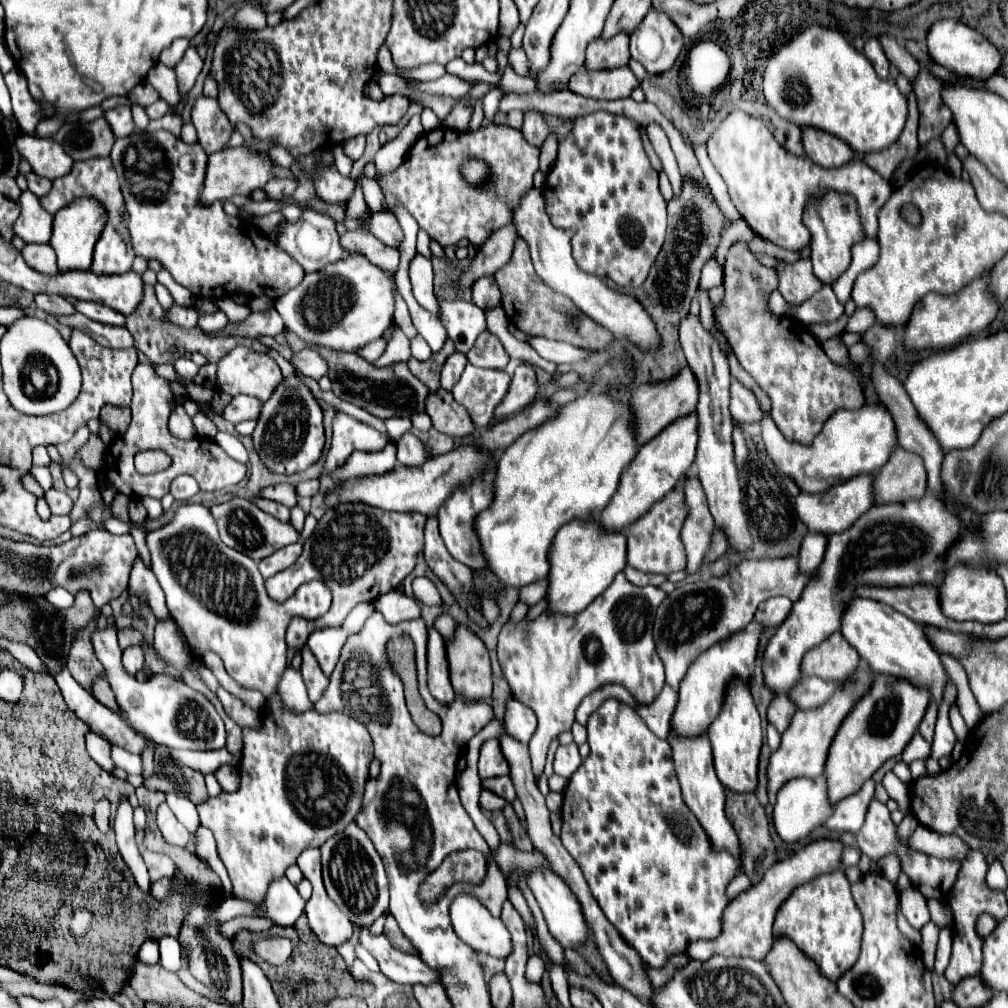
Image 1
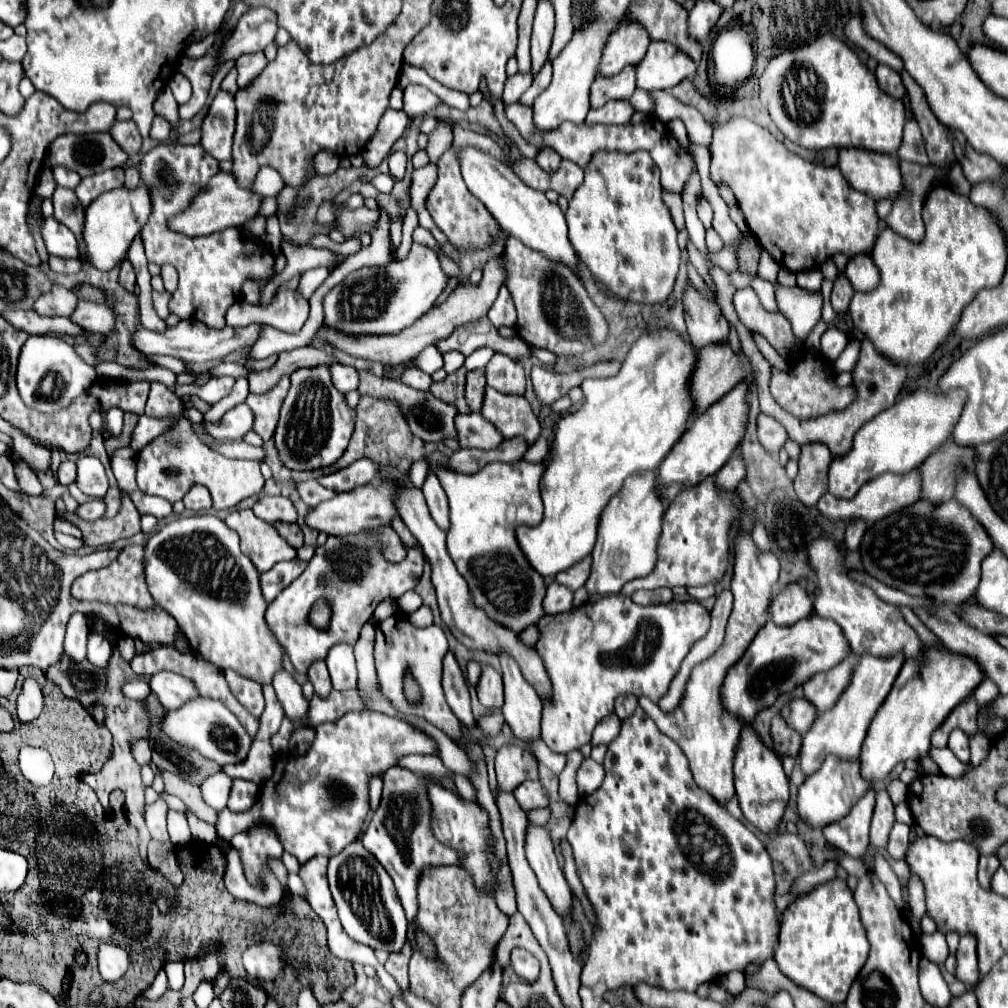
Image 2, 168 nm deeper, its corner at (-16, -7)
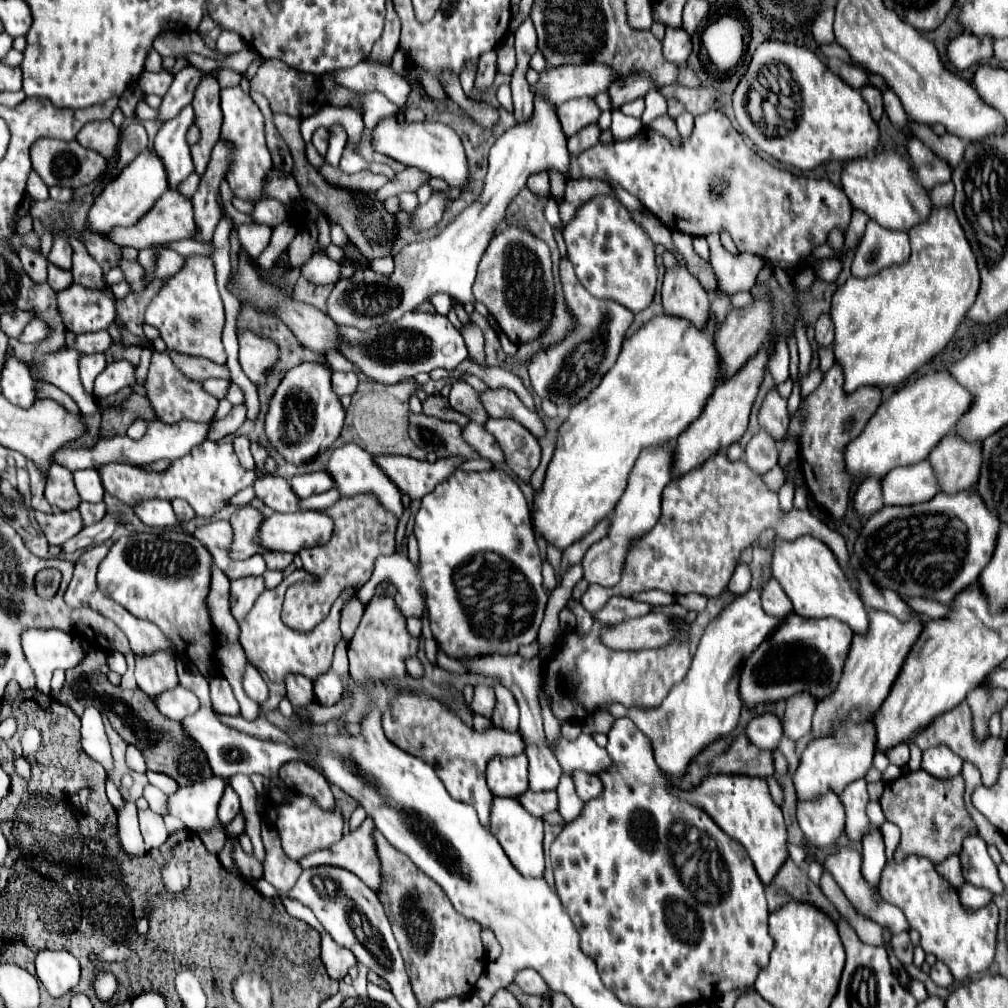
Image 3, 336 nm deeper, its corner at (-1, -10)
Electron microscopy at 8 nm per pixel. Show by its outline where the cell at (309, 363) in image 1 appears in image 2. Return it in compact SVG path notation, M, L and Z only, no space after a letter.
M330 365L330 375L332 375L332 383L340 393L348 393L352 389L358 387L358 371L354 367L348 365Z

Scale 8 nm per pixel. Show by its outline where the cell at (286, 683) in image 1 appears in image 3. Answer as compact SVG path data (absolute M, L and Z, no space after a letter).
M247 666L245 668L245 680L243 680L243 688L245 688L245 694L249 694L251 698L259 698L259 702L265 702L267 696L269 696L269 690L267 690L267 684L263 680L263 676L259 674L259 670L255 670L253 666Z

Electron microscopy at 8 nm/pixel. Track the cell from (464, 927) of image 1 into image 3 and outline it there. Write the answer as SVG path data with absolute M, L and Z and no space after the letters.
M521 970L515 976L515 984L525 992L525 994L533 994L539 998L547 998L547 994L551 994L549 986L545 984L545 980L535 972L535 970Z

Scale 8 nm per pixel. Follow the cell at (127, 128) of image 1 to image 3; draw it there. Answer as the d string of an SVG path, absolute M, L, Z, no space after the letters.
M101 120L101 122L89 122L81 128L77 134L77 142L85 148L91 148L105 158L115 156L117 152L117 142L119 142L119 132L111 124L111 120Z

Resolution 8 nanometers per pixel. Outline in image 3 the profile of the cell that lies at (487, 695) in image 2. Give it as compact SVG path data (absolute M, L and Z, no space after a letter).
M477 686L475 688L475 698L471 704L471 710L475 714L481 714L485 718L491 718L491 712L495 708L495 692L491 686Z

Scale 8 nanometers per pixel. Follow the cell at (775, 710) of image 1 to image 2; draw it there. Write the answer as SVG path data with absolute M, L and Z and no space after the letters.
M776 715L772 719L772 739L774 739L774 751L780 757L800 753L802 737L796 735L796 731L792 731L792 727L788 727L788 723L784 723L784 719L780 719L780 715Z

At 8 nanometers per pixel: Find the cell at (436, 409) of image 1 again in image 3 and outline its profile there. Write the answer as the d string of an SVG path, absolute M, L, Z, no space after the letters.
M469 422L463 428L463 438L465 442L469 442L483 458L491 460L493 466L501 466L503 464L503 454L501 454L501 446L497 446L497 440L481 426L475 422Z

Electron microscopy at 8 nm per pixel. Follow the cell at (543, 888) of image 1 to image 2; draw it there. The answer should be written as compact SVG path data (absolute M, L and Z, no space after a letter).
M528 825L528 835L526 835L526 857L530 861L530 867L534 869L538 883L546 897L550 899L554 911L560 917L570 917L574 899L572 891L564 879L564 873L556 861L554 855L554 845L546 833L544 827L534 827Z

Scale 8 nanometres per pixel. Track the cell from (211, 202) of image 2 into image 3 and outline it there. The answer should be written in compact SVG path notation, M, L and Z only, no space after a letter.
M167 190L153 208L133 226L117 226L117 230L109 230L109 234L103 234L103 238L111 240L113 244L121 248L149 248L153 244L165 244L165 242L177 242L191 238L195 234L195 222L193 222L193 204L191 200L183 198L177 190Z

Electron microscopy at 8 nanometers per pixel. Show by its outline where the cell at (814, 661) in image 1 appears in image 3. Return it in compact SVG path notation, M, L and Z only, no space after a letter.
M795 694L787 700L787 712L783 716L783 734L791 740L799 740L811 730L811 720L813 720L813 710L815 710L815 700L807 694Z

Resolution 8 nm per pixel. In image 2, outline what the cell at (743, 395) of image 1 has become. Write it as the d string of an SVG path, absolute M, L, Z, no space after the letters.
M760 413L758 419L756 419L756 425L758 425L758 439L762 443L762 447L770 453L776 453L784 441L786 441L786 431L784 427L780 427L780 423L776 423L776 419Z

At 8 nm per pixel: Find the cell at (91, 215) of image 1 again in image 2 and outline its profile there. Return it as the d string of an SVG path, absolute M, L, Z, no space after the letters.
M140 185L136 191L128 191L124 187L116 191L102 193L86 207L86 221L84 221L84 251L80 259L100 271L110 271L118 265L118 261L126 255L132 239L140 231L140 227L150 217L150 197L148 191Z

